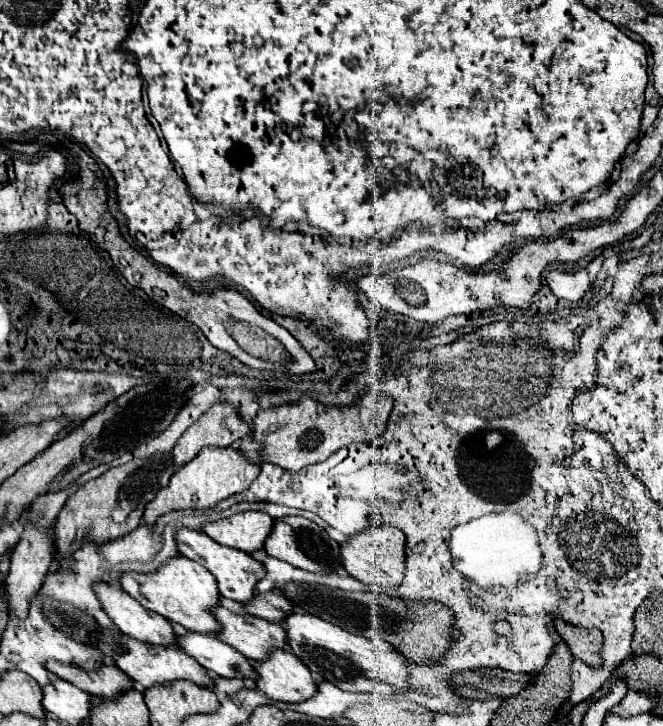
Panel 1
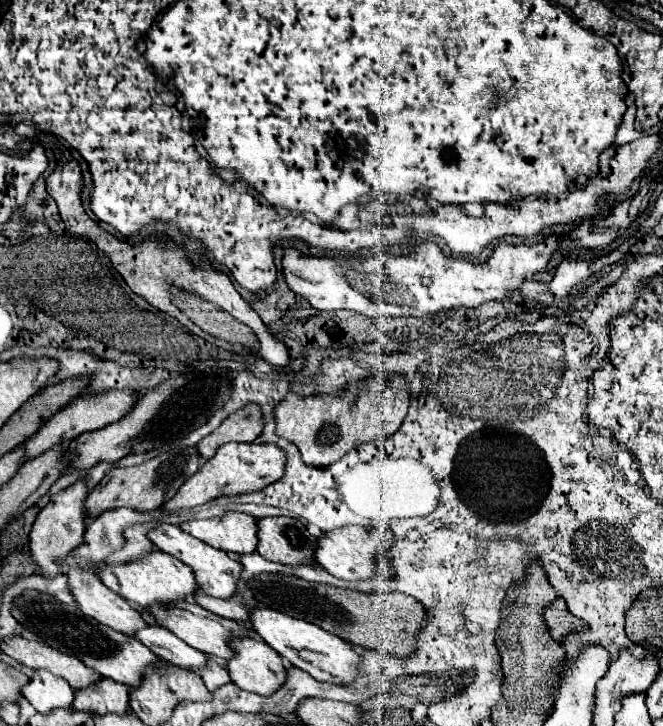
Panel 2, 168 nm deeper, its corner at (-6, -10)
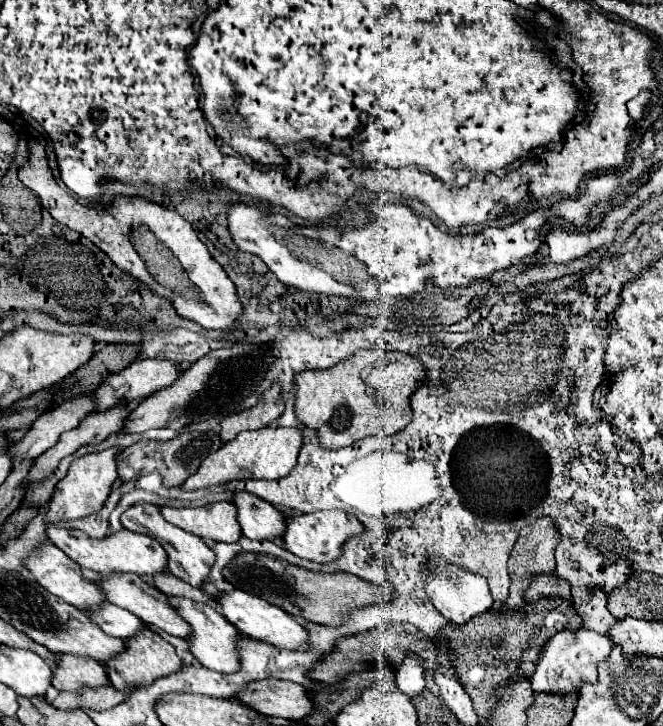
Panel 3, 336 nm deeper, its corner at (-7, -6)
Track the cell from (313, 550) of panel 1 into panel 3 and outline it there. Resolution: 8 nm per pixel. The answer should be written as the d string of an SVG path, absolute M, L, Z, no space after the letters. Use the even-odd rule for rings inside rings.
M235 492L231 502L237 508L237 520L243 536L253 540L273 540L283 536L285 518L269 502L249 492Z

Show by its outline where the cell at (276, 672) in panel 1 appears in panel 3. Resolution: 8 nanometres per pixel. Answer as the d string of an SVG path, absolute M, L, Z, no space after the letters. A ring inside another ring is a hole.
M169 596L167 602L191 626L191 636L185 642L189 644L189 652L197 658L197 662L201 666L223 672L223 674L231 674L231 672L239 670L239 656L235 650L235 640L241 634L237 628L233 628L227 620L223 620L223 616L219 612L215 612L215 608L211 608L207 604L199 604L199 602L181 598L181 596Z

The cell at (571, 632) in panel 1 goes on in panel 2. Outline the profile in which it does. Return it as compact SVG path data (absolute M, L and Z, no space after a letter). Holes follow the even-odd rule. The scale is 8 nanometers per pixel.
M556 598L546 610L544 610L544 620L554 636L554 640L558 640L560 644L564 644L566 636L568 634L574 634L574 632L586 632L586 624L572 616L566 608L566 602L562 598Z

